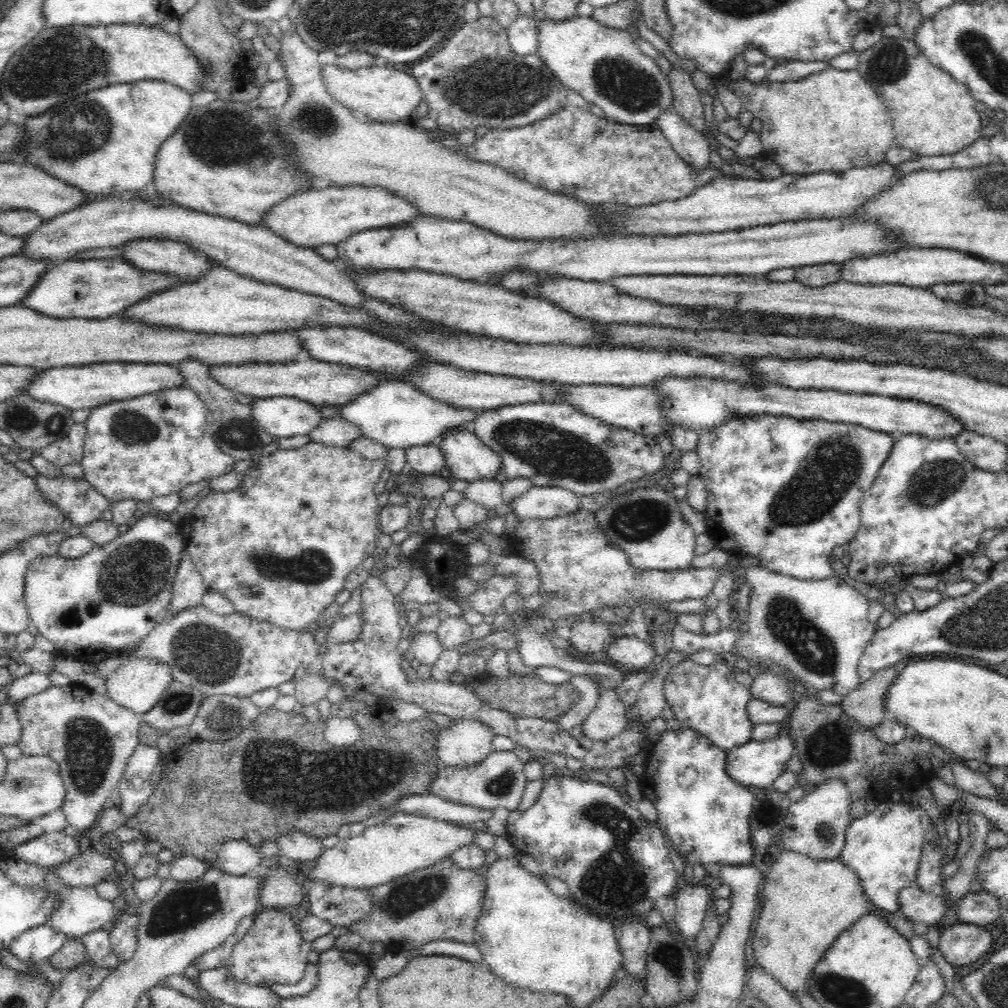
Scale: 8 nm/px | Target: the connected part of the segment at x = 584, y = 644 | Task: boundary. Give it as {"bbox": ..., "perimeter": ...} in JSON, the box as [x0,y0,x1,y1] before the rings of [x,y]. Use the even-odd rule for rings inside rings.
{"bbox":[567,618,610,655],"perimeter":[[[579,618],[568,622],[571,636],[567,645],[571,645],[581,655],[592,655],[598,652],[605,652],[610,642],[610,624],[602,623],[600,620],[589,622]]]}

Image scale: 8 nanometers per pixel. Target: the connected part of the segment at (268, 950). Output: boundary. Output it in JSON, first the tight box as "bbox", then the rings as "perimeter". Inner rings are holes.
{"bbox":[226,906,311,985],"perimeter":[[[277,906],[260,908],[249,932],[234,946],[226,967],[238,982],[252,985],[260,985],[262,982],[296,984],[303,977],[309,963],[307,956],[311,951],[311,944],[304,941],[292,912],[281,909]]]}

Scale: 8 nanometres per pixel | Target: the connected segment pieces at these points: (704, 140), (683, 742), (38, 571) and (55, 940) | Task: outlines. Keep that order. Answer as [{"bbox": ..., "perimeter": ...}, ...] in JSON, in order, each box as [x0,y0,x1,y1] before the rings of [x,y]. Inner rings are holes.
[{"bbox":[654,108,710,171],"perimeter":[[[672,108],[664,110],[654,123],[662,131],[664,137],[676,153],[678,153],[690,167],[702,171],[709,166],[710,143],[705,133],[694,130]]]},{"bbox":[638,728,754,867],"perimeter":[[[690,728],[665,730],[661,735],[653,736],[650,747],[645,750],[644,770],[638,770],[639,788],[642,799],[652,803],[657,811],[655,821],[664,835],[664,844],[677,851],[682,862],[691,867],[694,863],[702,866],[722,862],[728,865],[752,862],[752,843],[750,843],[749,816],[754,804],[752,789],[737,784],[724,769],[726,751],[714,746],[710,739],[702,737]]]},{"bbox":[25,514,185,659],"perimeter":[[[140,514],[135,522],[130,524],[130,529],[125,534],[119,534],[112,542],[104,546],[94,545],[90,552],[79,556],[78,558],[64,558],[58,554],[50,556],[41,556],[30,562],[25,574],[25,605],[29,612],[29,620],[39,630],[42,637],[47,638],[56,645],[58,654],[63,656],[82,656],[82,659],[88,656],[96,658],[100,656],[110,656],[115,653],[126,651],[138,646],[141,640],[150,634],[166,618],[172,600],[173,582],[176,576],[178,562],[182,556],[182,550],[185,550],[184,538],[170,519],[162,520],[156,514]]]},{"bbox":[8,924,72,963],"perimeter":[[[40,924],[22,932],[8,946],[16,958],[24,962],[40,963],[50,958],[57,950],[62,948],[72,938],[53,930],[48,924]]]}]

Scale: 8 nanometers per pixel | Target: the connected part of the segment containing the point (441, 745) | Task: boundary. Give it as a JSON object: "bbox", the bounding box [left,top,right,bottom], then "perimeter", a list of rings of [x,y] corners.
{"bbox":[436,719,496,768],"perimeter":[[[452,719],[452,725],[446,729],[437,729],[438,738],[436,738],[436,754],[438,762],[444,767],[466,768],[466,766],[472,766],[476,762],[480,762],[488,756],[493,750],[492,740],[496,736],[496,733],[482,725],[482,722],[476,721],[476,719]]]}

